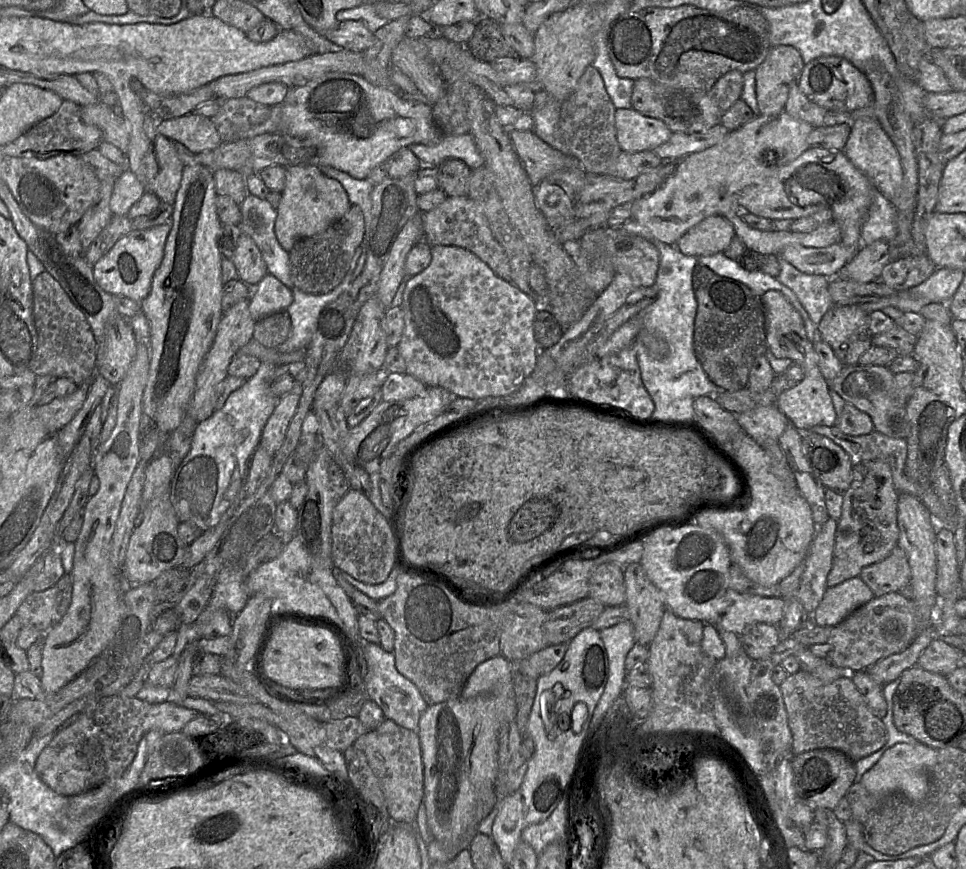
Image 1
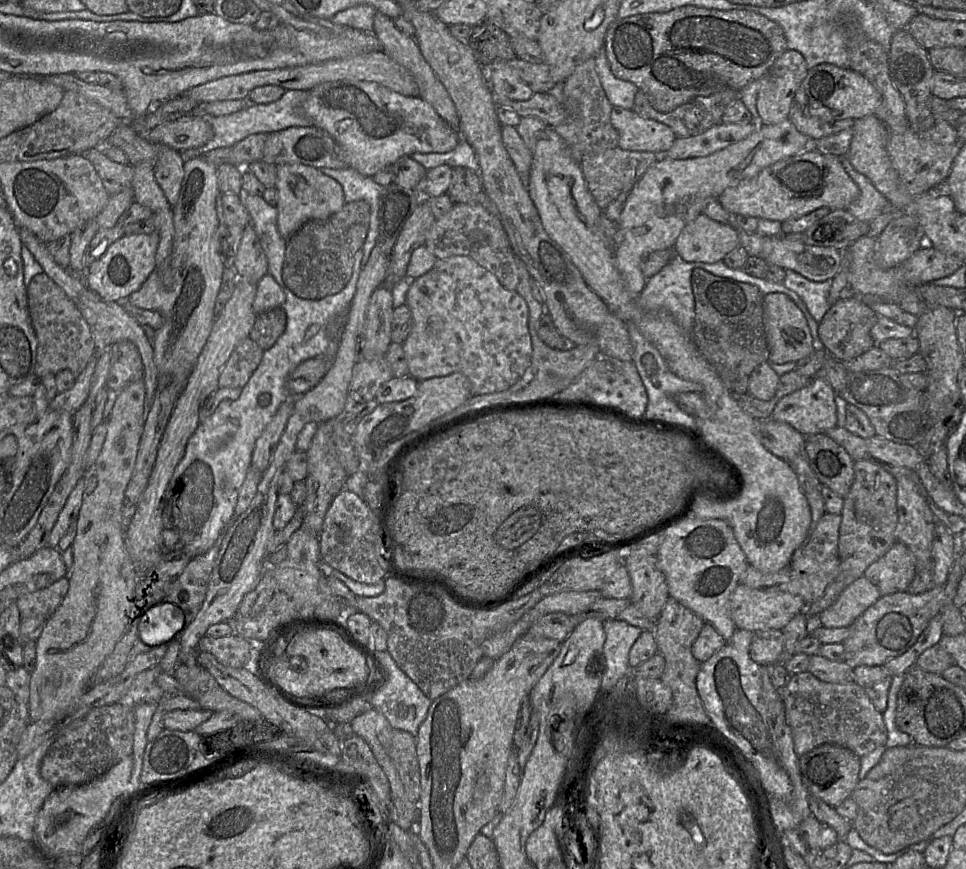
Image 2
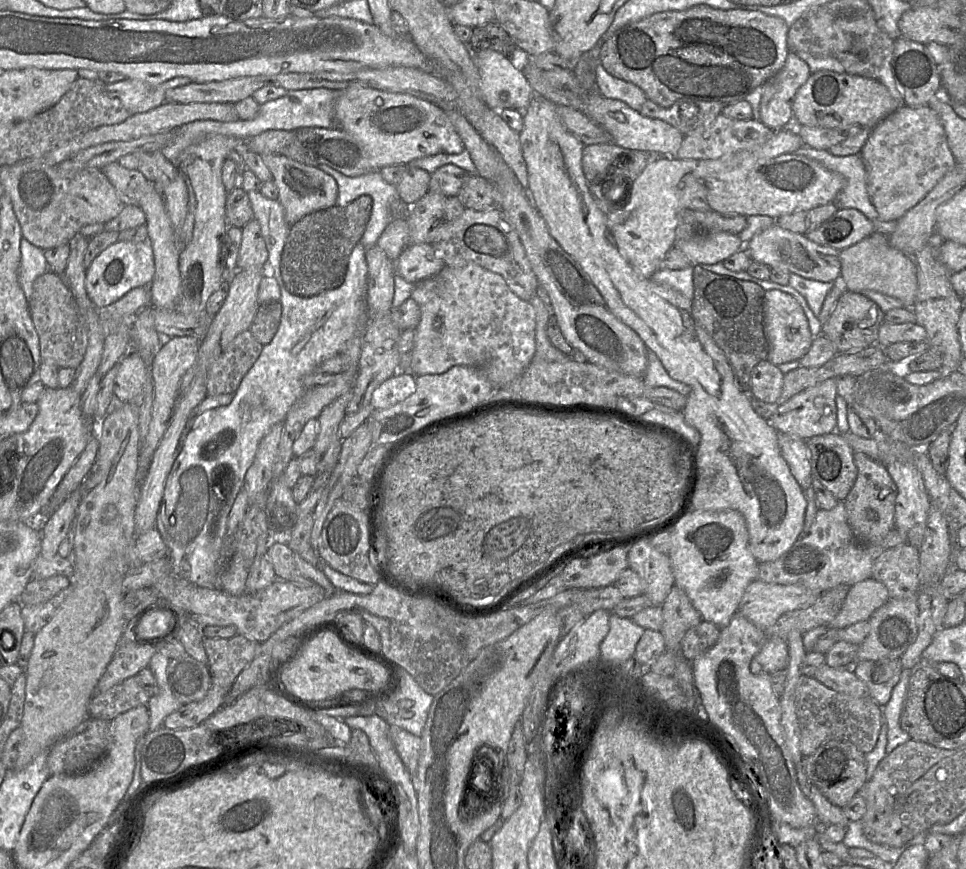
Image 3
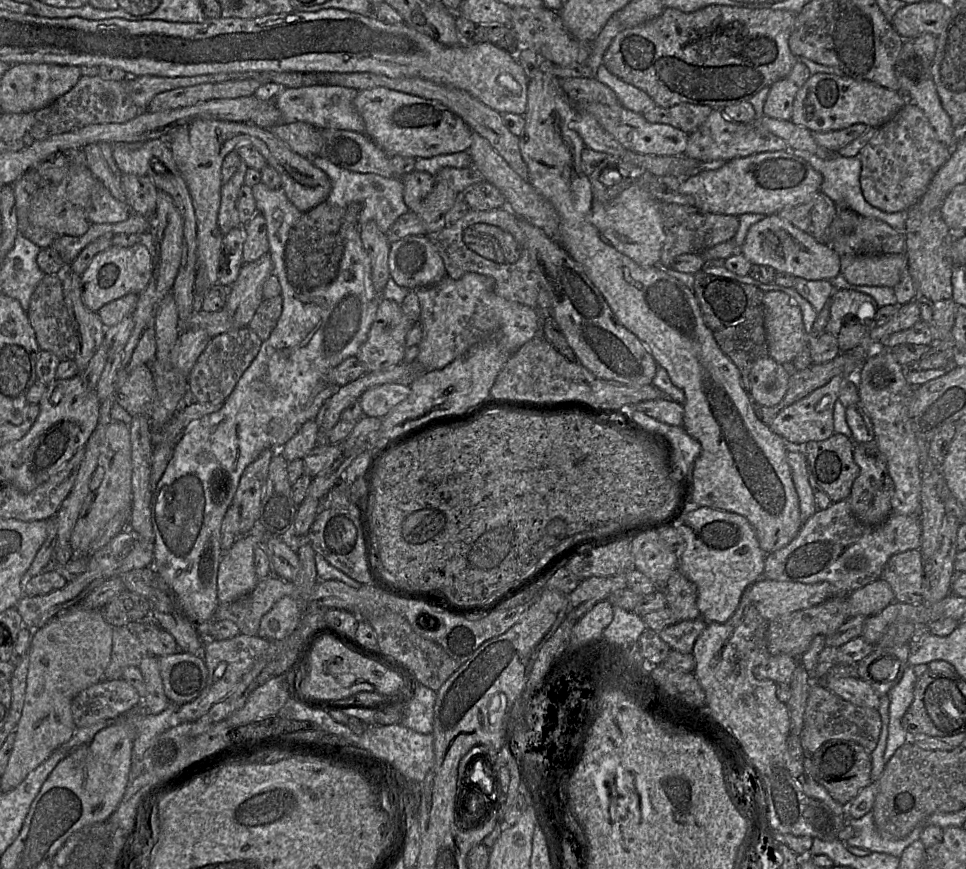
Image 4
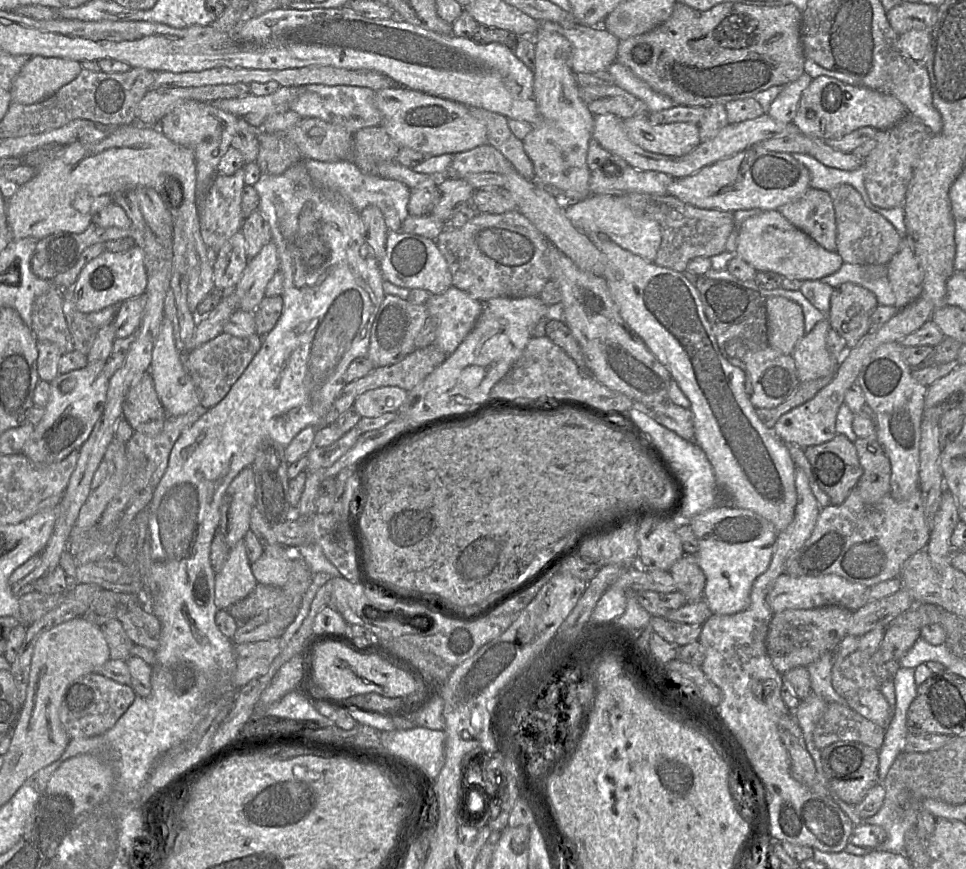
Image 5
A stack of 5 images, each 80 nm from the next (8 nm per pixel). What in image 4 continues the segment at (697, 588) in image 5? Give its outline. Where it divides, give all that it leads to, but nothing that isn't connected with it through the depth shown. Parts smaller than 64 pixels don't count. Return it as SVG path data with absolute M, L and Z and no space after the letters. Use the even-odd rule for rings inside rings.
M679 570L674 571L665 587L667 607L679 621L695 620L701 617L697 607L697 587Z

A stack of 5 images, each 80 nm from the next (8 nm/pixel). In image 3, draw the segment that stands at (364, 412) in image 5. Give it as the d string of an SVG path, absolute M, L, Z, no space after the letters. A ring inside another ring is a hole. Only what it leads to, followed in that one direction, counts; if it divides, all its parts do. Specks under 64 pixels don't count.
M397 372L372 393L370 404L374 410L389 408L405 400L416 390L416 376L411 372Z

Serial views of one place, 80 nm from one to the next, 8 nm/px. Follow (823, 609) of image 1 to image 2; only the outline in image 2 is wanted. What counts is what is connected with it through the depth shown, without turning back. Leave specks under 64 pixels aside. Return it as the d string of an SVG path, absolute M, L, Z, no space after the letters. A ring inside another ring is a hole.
M861 576L847 586L838 599L819 614L818 619L826 628L848 628L880 597L878 588Z

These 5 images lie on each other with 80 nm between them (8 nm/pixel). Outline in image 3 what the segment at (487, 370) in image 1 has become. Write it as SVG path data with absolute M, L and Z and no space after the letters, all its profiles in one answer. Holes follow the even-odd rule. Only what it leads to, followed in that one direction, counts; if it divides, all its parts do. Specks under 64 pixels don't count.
M471 263L463 266L444 266L441 271L433 277L416 283L411 292L413 299L420 308L420 321L415 329L414 346L412 349L412 361L410 372L414 376L425 374L442 374L453 366L462 365L480 367L483 369L495 388L501 388L518 378L533 359L535 353L535 311L529 301L522 300L516 296L506 285L499 274L491 272L477 264Z

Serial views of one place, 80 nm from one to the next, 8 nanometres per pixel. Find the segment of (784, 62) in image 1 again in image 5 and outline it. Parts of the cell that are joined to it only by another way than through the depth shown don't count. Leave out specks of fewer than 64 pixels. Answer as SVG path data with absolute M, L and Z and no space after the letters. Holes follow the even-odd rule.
M804 72L797 80L783 86L781 92L770 105L768 116L784 124L793 123L801 96L811 81L812 78Z

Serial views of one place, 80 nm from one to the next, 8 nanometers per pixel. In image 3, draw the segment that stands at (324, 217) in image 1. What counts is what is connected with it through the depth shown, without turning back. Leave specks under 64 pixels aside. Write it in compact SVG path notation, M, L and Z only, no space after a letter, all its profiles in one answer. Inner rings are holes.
M283 154L261 155L270 169L278 188L278 201L282 204L286 222L292 226L312 212L336 205L338 186L336 180L317 167L293 160Z

